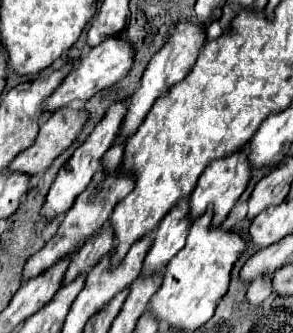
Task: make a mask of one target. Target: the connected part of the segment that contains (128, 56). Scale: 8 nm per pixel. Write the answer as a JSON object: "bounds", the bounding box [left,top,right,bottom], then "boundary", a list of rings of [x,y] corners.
{"bounds":[43,34,133,114],"boundary":[[[121,34],[121,36],[115,36],[113,40],[103,40],[99,46],[91,48],[85,56],[79,58],[77,66],[73,68],[75,72],[75,80],[73,80],[73,72],[67,74],[61,82],[61,86],[53,92],[53,96],[49,96],[49,100],[45,100],[45,106],[43,106],[43,112],[45,114],[51,114],[63,106],[67,106],[69,102],[73,100],[89,100],[93,94],[101,92],[103,88],[109,88],[113,86],[115,82],[119,82],[121,78],[125,78],[125,74],[131,70],[133,66],[133,46],[127,42],[127,38]]]}

